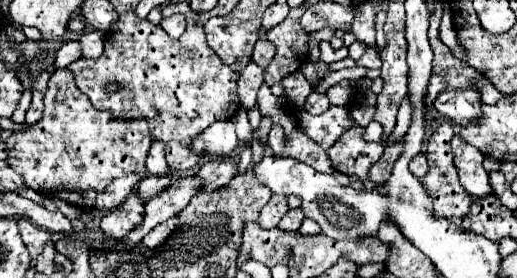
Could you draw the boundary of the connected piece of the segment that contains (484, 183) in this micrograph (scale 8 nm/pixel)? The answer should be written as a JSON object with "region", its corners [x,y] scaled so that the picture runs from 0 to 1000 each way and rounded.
{"region":[[[878,489],[874,547],[878,547],[878,590],[886,604],[890,662],[897,669],[897,683],[913,705],[952,698],[952,676],[944,655],[944,619],[932,604],[936,561],[928,554],[928,540],[897,518],[890,489]]]}

